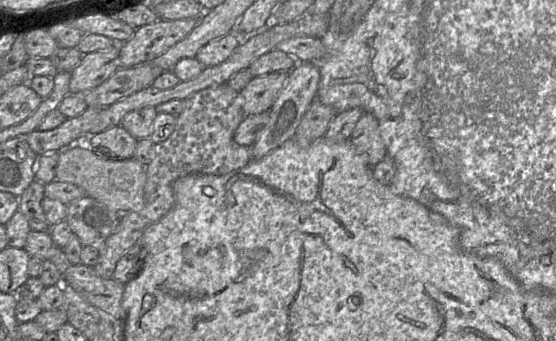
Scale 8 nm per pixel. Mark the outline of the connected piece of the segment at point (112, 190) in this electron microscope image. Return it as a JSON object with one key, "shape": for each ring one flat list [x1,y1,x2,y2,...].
{"shape":[[75,143,58,151,59,159,55,180,81,187,86,196,96,199,120,215,140,211,144,206,146,166,134,158,111,161,97,156,84,143]]}

